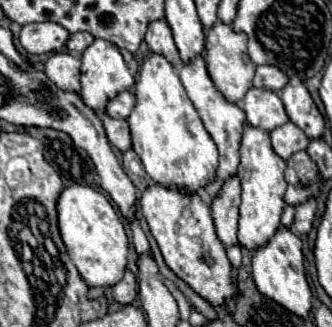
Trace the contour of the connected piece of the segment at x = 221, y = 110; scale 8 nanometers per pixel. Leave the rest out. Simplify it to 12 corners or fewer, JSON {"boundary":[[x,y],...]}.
{"boundary":[[201,54],[179,78],[219,148],[213,198],[239,164],[245,114],[213,86]]}

